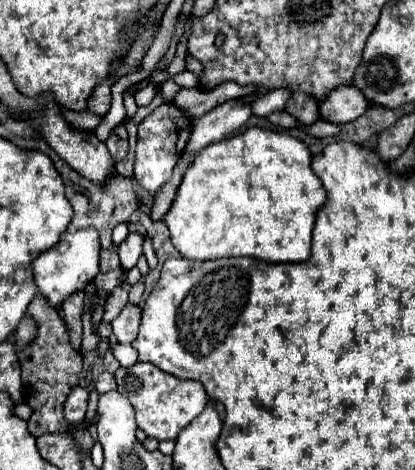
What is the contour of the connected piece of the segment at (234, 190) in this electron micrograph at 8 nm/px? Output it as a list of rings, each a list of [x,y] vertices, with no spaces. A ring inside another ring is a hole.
[[[252,126],[248,128],[246,132],[236,134],[236,136],[230,136],[230,138],[224,138],[222,142],[218,144],[210,144],[208,148],[204,148],[196,158],[194,162],[188,166],[188,170],[184,172],[184,178],[178,186],[178,192],[176,192],[176,198],[172,202],[172,208],[168,210],[168,214],[164,216],[166,224],[168,224],[168,230],[170,230],[170,240],[174,244],[174,248],[188,260],[218,260],[218,258],[236,258],[236,256],[254,256],[254,258],[260,258],[264,262],[304,262],[310,258],[310,240],[312,240],[312,226],[314,226],[314,216],[316,216],[316,210],[326,202],[326,190],[320,182],[320,178],[312,172],[310,168],[310,150],[308,146],[290,136],[286,132],[278,132],[272,130],[263,130],[258,126]]]

